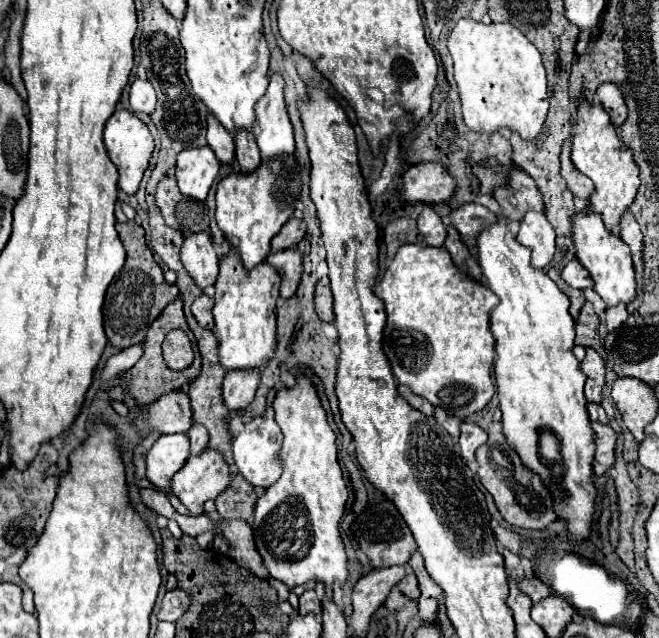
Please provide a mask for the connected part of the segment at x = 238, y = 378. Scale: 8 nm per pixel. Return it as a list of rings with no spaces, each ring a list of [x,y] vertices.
[[[230,371],[222,383],[224,405],[232,413],[246,409],[254,399],[258,381],[258,371]]]

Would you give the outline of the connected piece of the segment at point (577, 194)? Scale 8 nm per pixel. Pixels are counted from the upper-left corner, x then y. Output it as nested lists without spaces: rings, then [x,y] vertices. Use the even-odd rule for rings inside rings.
[[[566,139],[564,145],[562,145],[562,155],[560,155],[560,161],[562,161],[562,171],[560,173],[562,173],[564,181],[568,183],[568,189],[572,191],[574,199],[580,199],[582,203],[586,203],[590,193],[594,191],[594,183],[572,165],[572,161],[570,161],[570,147],[572,147],[572,141]]]

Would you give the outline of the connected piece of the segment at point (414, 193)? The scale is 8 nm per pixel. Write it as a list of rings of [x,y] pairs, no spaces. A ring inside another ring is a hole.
[[[422,163],[412,165],[402,175],[402,189],[400,201],[404,205],[414,205],[416,201],[426,205],[438,205],[450,199],[454,191],[452,177],[436,163]]]

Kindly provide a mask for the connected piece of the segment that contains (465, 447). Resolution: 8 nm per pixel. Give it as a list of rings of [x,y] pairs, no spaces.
[[[462,423],[460,425],[460,455],[466,463],[472,463],[476,457],[474,457],[474,451],[486,443],[488,435],[484,429],[480,429],[478,425],[474,423]]]

